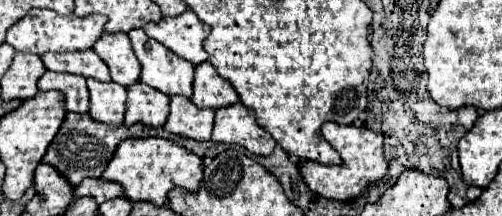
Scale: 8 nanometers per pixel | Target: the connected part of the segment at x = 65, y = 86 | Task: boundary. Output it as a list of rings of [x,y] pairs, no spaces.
[[[46,71],[38,81],[40,91],[56,89],[70,103],[70,113],[88,113],[88,87],[84,77],[70,77],[70,73]]]

